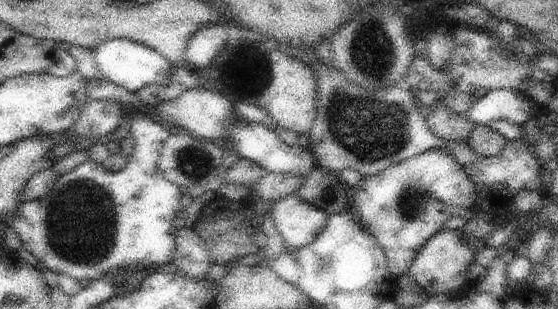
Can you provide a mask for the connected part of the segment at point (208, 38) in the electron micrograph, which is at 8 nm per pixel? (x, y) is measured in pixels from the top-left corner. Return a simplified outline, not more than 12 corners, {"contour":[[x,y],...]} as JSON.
{"contour":[[223,26],[198,30],[186,49],[187,65],[210,68],[228,46]]}

